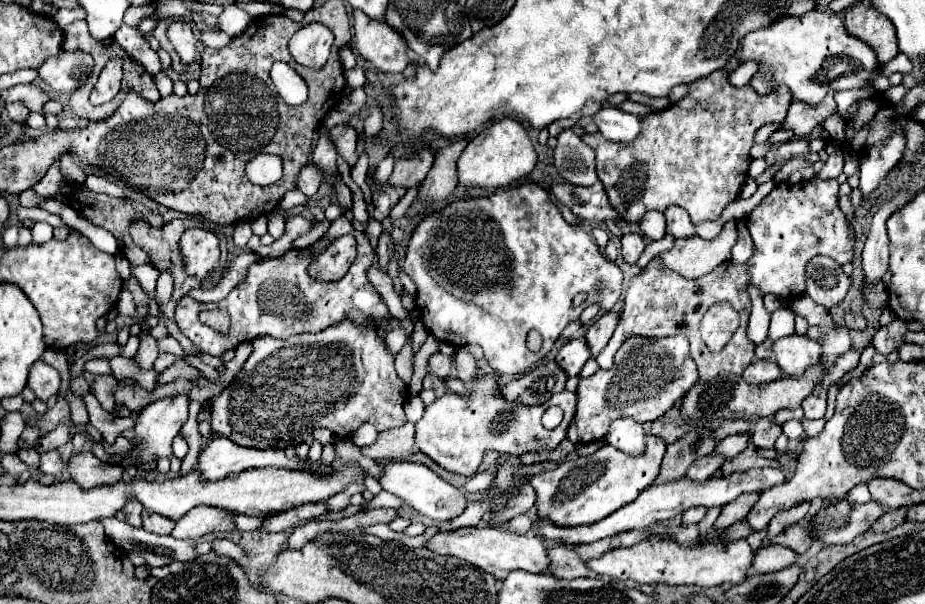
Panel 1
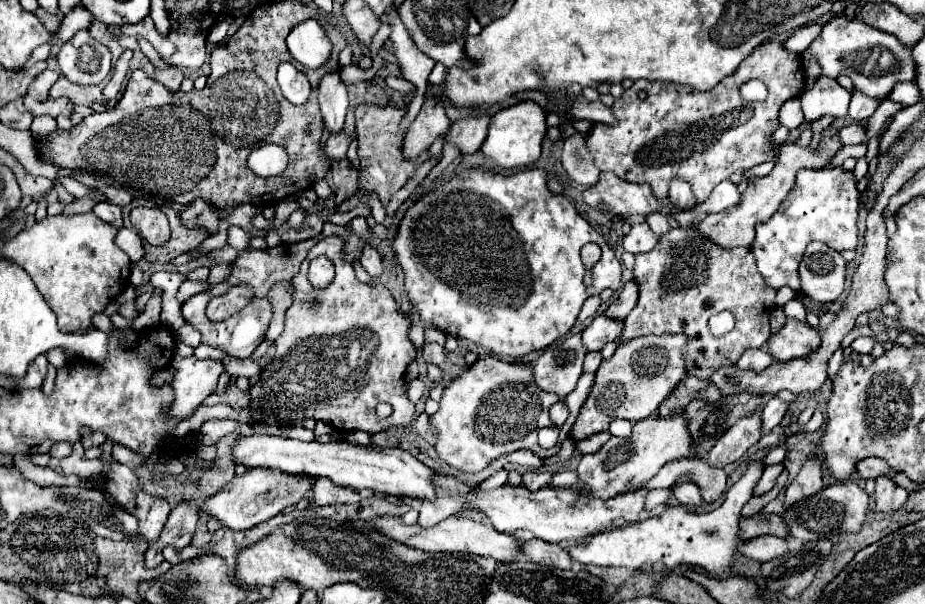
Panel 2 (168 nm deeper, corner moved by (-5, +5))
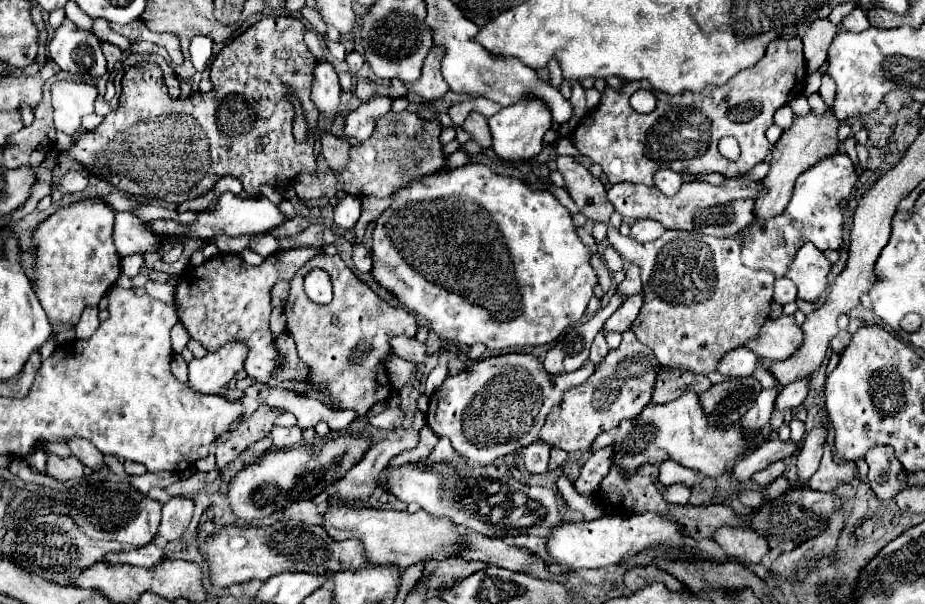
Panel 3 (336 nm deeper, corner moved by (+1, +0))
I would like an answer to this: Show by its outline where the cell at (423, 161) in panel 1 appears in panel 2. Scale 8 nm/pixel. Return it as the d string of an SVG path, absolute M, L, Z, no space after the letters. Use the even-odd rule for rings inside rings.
M425 99L419 115L415 117L415 121L411 123L405 135L405 143L403 143L405 159L419 157L423 151L427 151L439 135L449 131L449 123L451 121L447 119L441 101Z

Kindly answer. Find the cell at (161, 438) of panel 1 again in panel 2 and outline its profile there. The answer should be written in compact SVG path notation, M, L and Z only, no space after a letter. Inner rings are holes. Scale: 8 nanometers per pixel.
M175 353L171 365L177 369L173 379L175 403L169 415L187 417L191 415L205 397L209 397L219 381L219 375L225 373L223 361L213 359L197 359L197 357L181 357Z

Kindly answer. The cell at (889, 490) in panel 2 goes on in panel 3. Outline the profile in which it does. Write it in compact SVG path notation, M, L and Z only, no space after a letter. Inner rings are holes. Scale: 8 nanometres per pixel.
M875 446L867 452L865 462L869 464L869 486L879 496L879 500L891 500L901 490L901 482L897 480L901 472L901 464L893 454L891 446Z

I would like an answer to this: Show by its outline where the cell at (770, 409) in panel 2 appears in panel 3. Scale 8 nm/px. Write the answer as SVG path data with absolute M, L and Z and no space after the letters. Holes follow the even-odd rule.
M795 380L787 388L783 388L775 400L775 410L787 410L799 406L809 392L809 380Z

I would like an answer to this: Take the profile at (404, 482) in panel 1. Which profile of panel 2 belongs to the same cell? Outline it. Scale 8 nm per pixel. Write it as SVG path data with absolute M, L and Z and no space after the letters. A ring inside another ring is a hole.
M251 435L241 437L233 447L235 463L253 467L273 467L289 475L311 475L311 477L329 477L341 487L353 489L371 489L387 495L409 495L415 499L433 499L433 469L419 463L411 453L395 447L377 447L377 445L355 445L347 441L335 443L303 443L295 439L275 437L275 435Z

